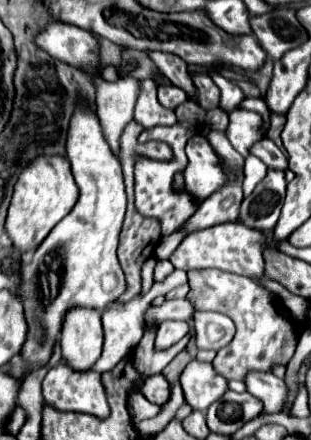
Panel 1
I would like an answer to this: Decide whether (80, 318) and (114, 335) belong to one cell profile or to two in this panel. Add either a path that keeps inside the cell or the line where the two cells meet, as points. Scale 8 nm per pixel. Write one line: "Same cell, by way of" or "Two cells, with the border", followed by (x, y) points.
Two cells, with the border (92, 370), (92, 368), (95, 366), (95, 363), (98, 363), (99, 357), (101, 357), (102, 350), (104, 347), (104, 329), (102, 326), (101, 312)

